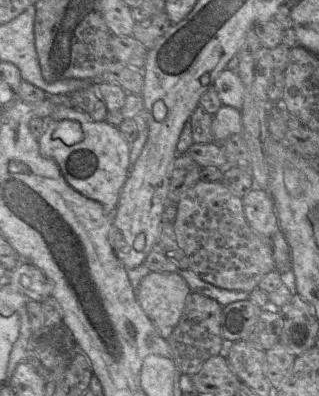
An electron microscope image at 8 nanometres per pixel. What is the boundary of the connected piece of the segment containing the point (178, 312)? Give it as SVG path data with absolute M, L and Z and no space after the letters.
M151 271L135 290L139 305L164 339L178 324L190 293L177 272Z

